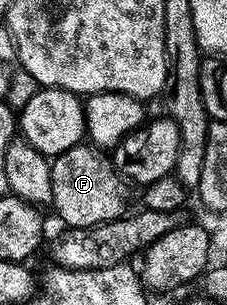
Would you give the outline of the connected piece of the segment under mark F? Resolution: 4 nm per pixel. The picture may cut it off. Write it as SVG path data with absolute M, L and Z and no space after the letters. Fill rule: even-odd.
M80 142L51 160L53 198L55 212L68 228L88 228L118 220L128 211L128 181L119 175L112 157L90 143Z

